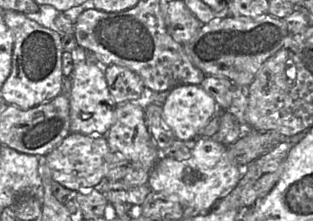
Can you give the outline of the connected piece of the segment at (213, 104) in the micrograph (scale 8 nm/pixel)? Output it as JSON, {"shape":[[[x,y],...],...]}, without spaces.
{"shape":[[[178,85],[168,91],[168,95],[162,104],[162,120],[174,134],[177,140],[185,143],[193,143],[201,134],[209,121],[217,113],[218,104],[200,85]]]}

